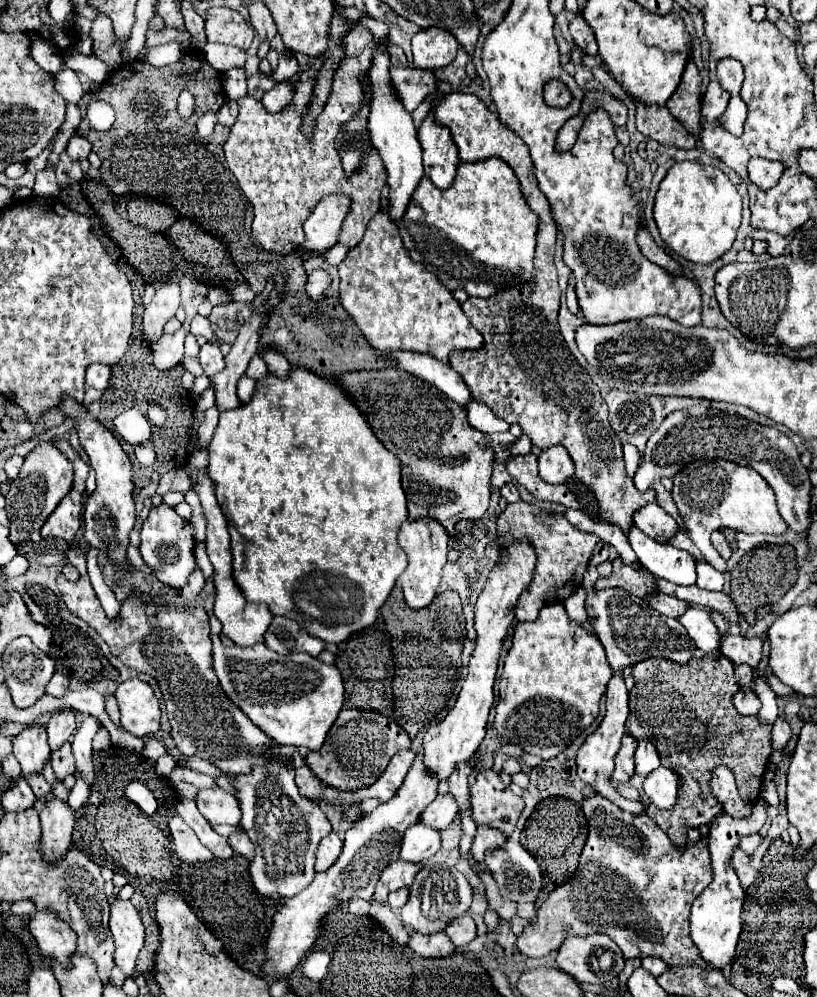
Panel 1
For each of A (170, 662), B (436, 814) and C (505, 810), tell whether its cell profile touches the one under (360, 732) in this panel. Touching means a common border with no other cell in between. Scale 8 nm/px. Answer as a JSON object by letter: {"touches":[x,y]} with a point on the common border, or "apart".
{"A":{"touches":[356,789]},"B":"apart","C":"apart"}

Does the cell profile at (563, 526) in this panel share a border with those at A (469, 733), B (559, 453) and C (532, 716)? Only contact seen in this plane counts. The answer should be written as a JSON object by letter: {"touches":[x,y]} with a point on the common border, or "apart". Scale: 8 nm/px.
{"A":{"touches":[533,570]},"B":"apart","C":{"touches":[539,611]}}

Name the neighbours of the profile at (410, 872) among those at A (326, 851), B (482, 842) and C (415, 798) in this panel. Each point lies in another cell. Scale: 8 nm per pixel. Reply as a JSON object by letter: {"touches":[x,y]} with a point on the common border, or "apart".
{"A":"apart","B":"apart","C":{"touches":[379,878]}}

